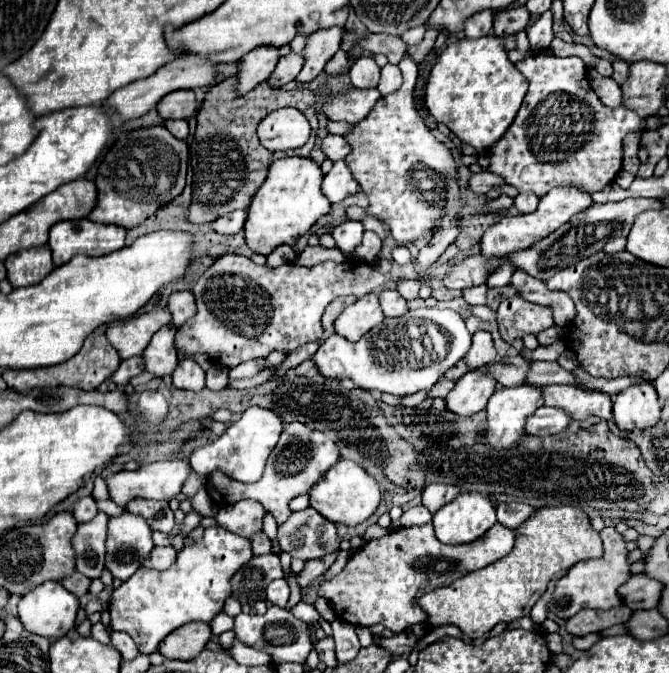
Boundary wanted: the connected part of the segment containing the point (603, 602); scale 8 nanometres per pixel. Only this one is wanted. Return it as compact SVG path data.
M608 525L600 531L602 541L604 541L604 557L596 561L582 561L576 563L558 583L552 595L550 609L556 617L560 619L570 619L574 617L580 609L614 609L622 605L622 597L618 597L618 587L624 585L630 579L630 567L632 563L628 561L628 545L624 537L616 531L614 525Z

